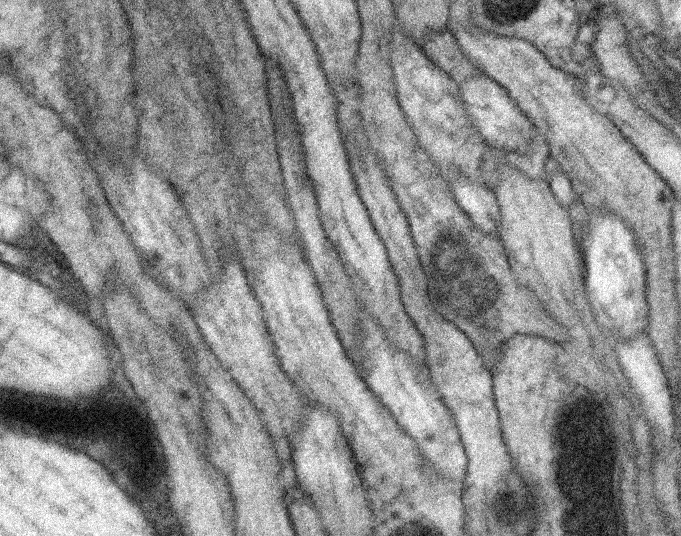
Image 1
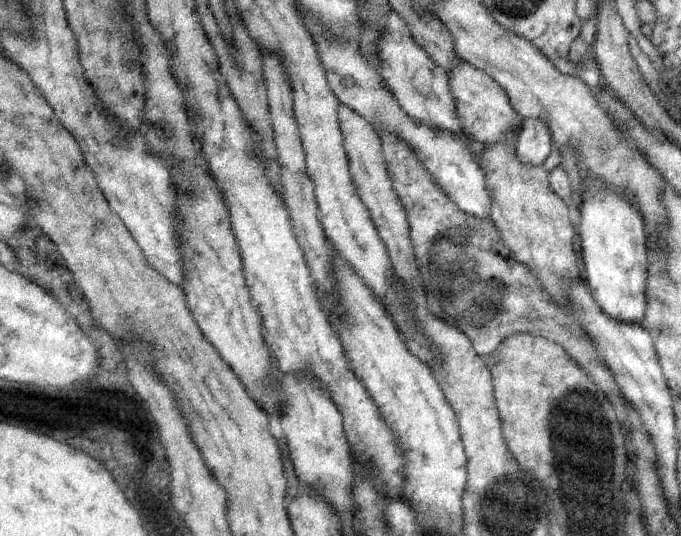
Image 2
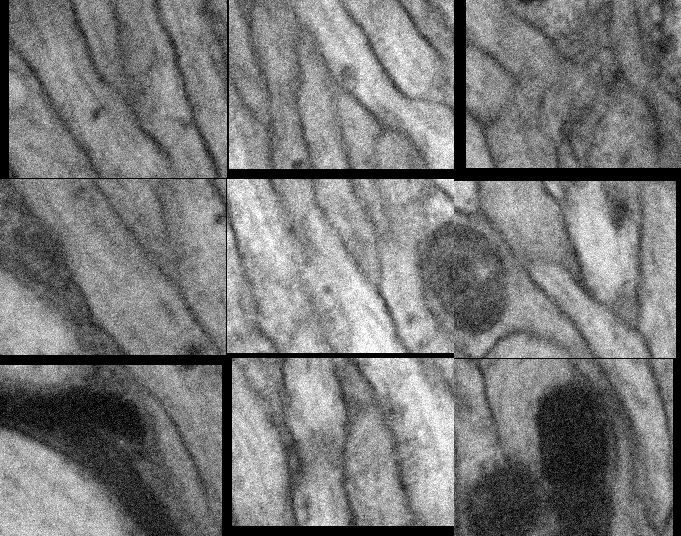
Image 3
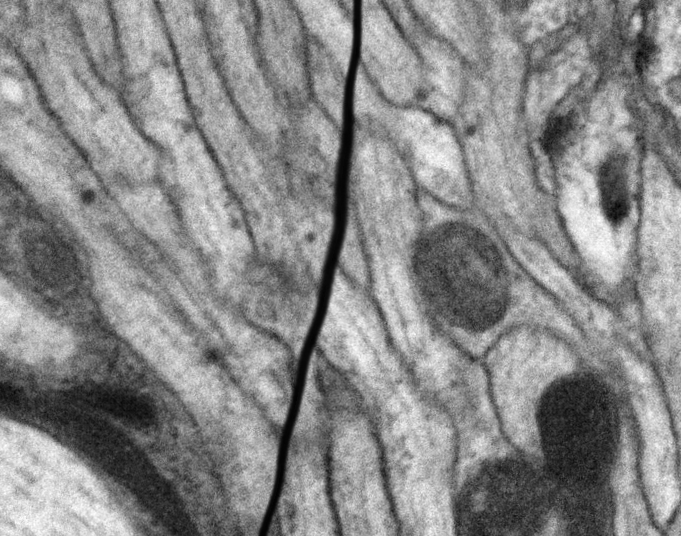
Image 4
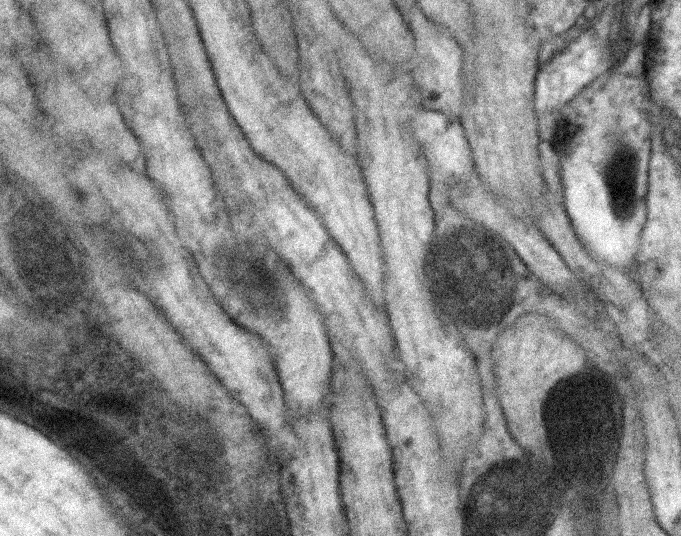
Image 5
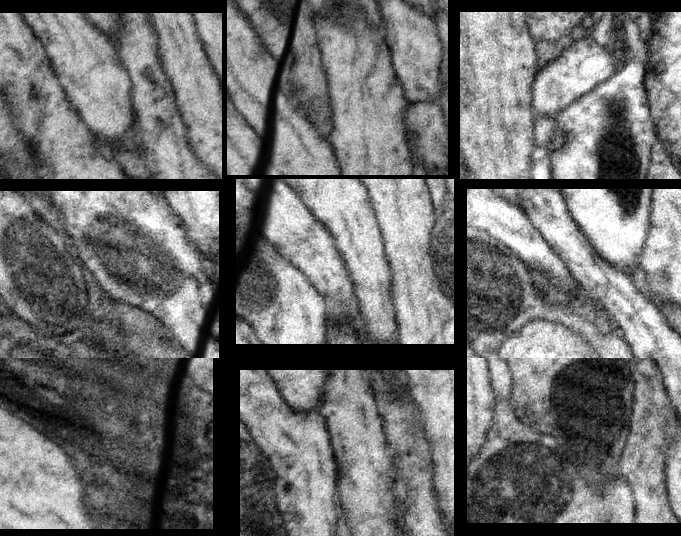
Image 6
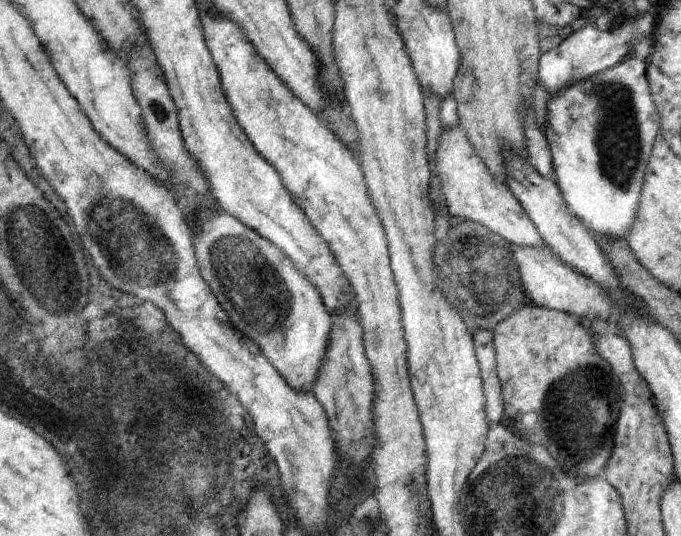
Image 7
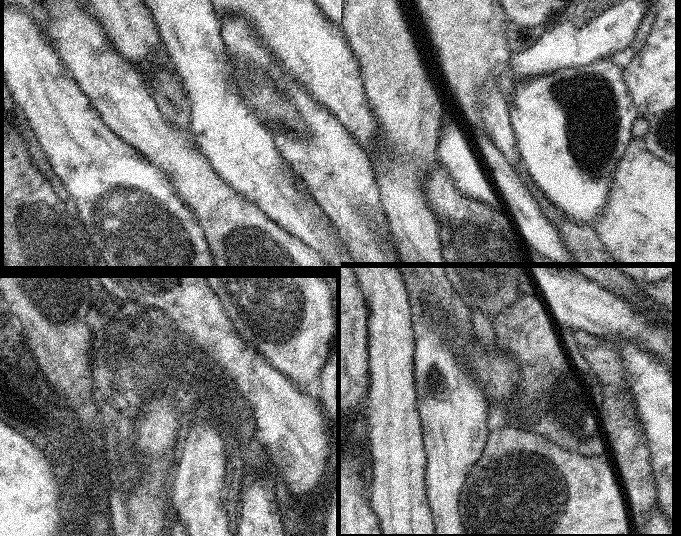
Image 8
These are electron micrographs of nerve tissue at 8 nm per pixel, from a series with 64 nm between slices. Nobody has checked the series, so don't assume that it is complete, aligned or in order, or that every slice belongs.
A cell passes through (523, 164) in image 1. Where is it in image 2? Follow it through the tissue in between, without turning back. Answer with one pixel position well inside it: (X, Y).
(533, 143)

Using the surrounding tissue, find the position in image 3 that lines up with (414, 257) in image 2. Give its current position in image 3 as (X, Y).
(414, 253)

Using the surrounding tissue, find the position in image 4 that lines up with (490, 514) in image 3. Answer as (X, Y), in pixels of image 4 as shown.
(491, 512)

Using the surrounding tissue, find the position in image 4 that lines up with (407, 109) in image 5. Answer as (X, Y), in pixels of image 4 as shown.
(394, 107)

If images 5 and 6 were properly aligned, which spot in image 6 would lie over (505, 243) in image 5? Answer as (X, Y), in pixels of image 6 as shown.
(509, 250)

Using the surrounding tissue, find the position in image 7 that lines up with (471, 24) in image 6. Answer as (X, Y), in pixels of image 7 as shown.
(478, 16)

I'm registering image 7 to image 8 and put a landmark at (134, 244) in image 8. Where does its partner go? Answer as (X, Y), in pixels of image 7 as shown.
(123, 249)

